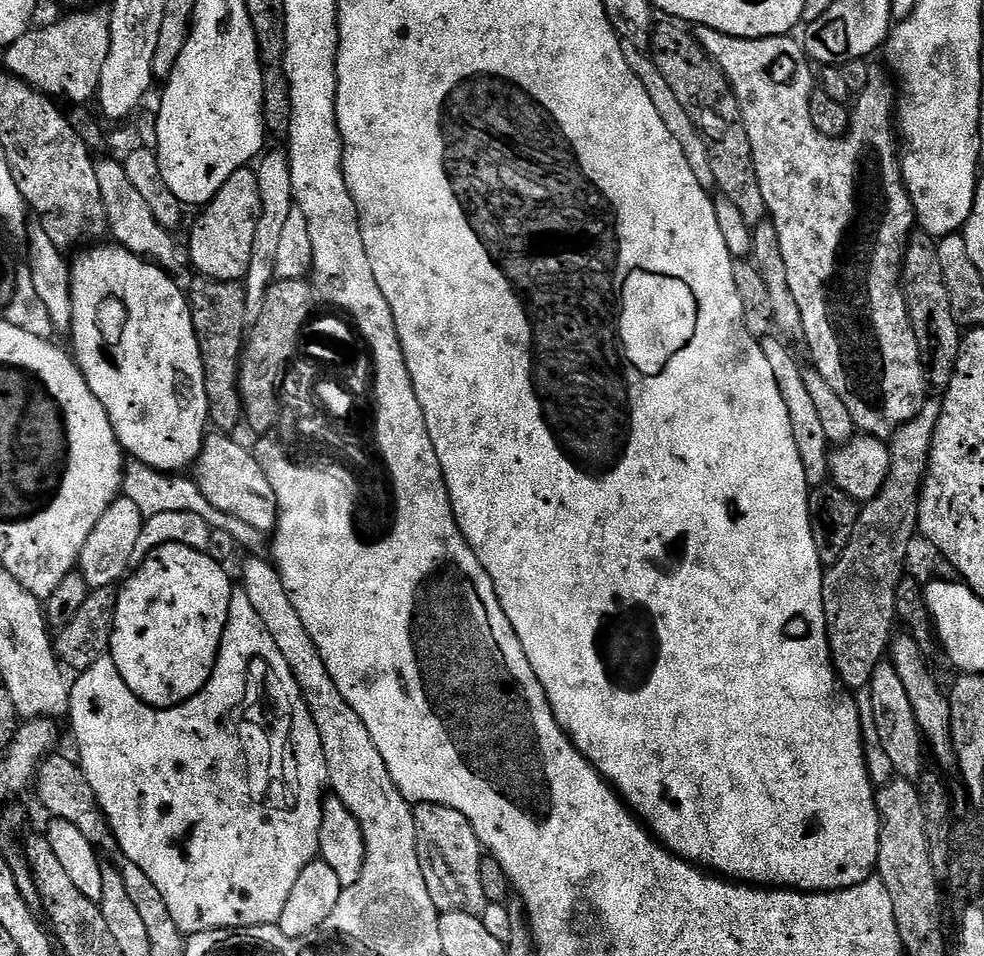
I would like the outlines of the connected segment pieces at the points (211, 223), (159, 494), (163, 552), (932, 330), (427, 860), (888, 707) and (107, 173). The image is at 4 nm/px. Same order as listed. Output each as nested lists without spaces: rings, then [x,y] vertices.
[[[251,167],[239,168],[234,170],[234,174],[230,174],[230,178],[226,178],[226,186],[222,186],[222,190],[218,190],[218,194],[214,194],[214,198],[206,205],[203,205],[200,217],[192,224],[192,233],[188,236],[188,256],[192,259],[192,264],[197,268],[201,277],[209,280],[235,280],[243,281],[244,276],[248,272],[250,266],[250,252],[254,250],[254,236],[258,231],[258,218],[262,214],[262,194],[258,194],[258,178],[255,171]]]
[[[129,461],[124,471],[123,495],[130,498],[138,510],[142,511],[145,519],[157,514],[164,514],[167,511],[185,511],[190,514],[199,514],[213,530],[229,532],[233,535],[239,549],[246,549],[251,556],[260,559],[267,559],[271,555],[271,543],[267,533],[254,528],[240,518],[235,518],[232,514],[218,510],[207,501],[202,494],[201,488],[197,486],[195,479],[186,478],[187,475],[160,472],[156,468],[146,466],[140,461]]]
[[[167,544],[153,550],[123,581],[110,655],[122,682],[151,708],[177,708],[193,700],[212,677],[234,591],[226,569],[207,552]]]
[[[913,231],[904,247],[904,267],[902,269],[902,287],[906,298],[906,310],[914,338],[920,351],[920,365],[929,385],[937,390],[947,388],[958,362],[962,329],[956,323],[950,310],[950,294],[942,278],[942,266],[938,262],[937,241],[925,232]]]
[[[417,804],[414,811],[422,874],[437,912],[465,912],[479,916],[489,903],[486,894],[482,894],[482,849],[480,840],[474,834],[474,826],[470,826],[470,822],[458,810],[450,810],[450,806]]]
[[[881,662],[874,670],[870,685],[870,699],[874,710],[872,721],[893,769],[904,778],[919,777],[926,768],[924,765],[926,741],[914,718],[914,706],[910,706],[910,694],[906,694],[906,686],[902,686],[902,678],[898,678],[898,670],[894,670],[892,663]]]
[[[96,160],[98,190],[102,192],[102,202],[106,206],[106,218],[111,239],[120,247],[130,250],[136,256],[143,256],[149,262],[155,262],[165,269],[172,270],[176,264],[176,240],[171,231],[163,228],[154,218],[149,204],[142,194],[130,182],[123,163],[117,160]]]

